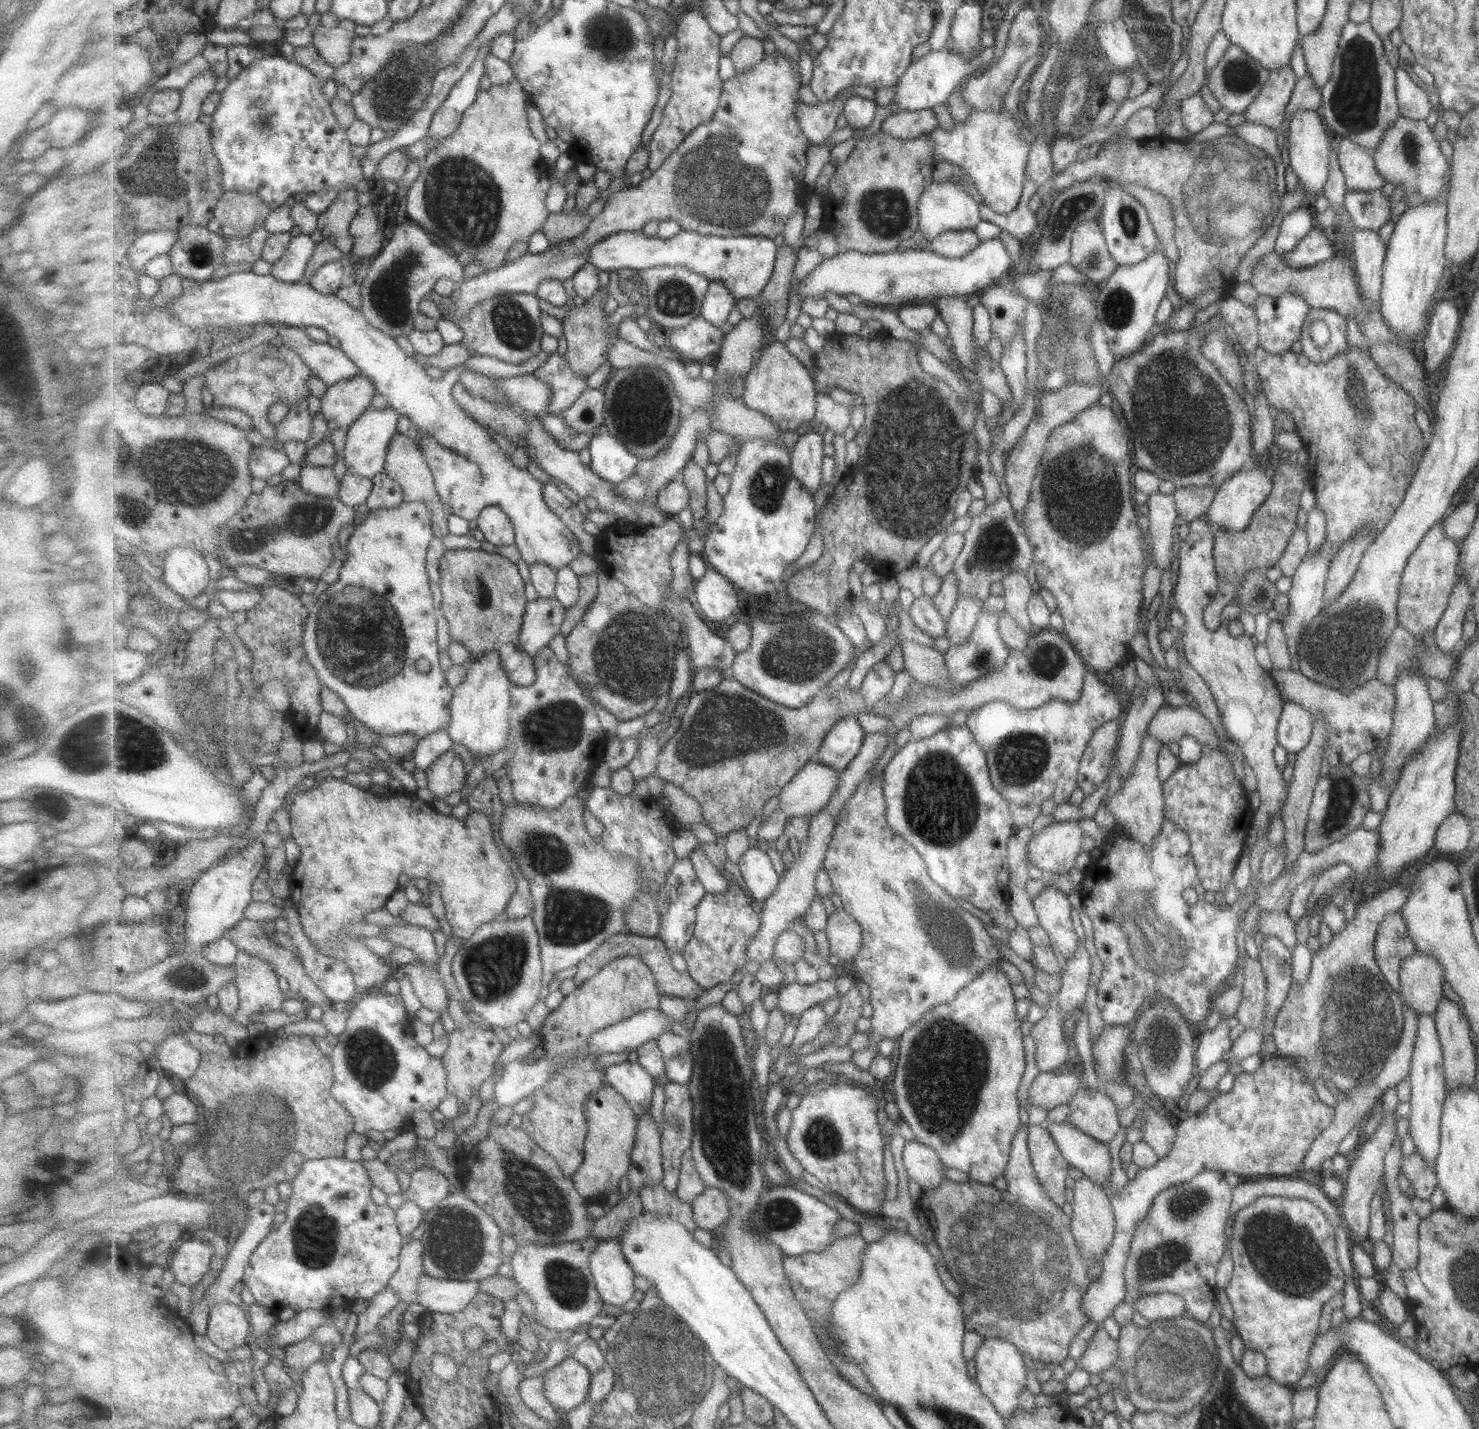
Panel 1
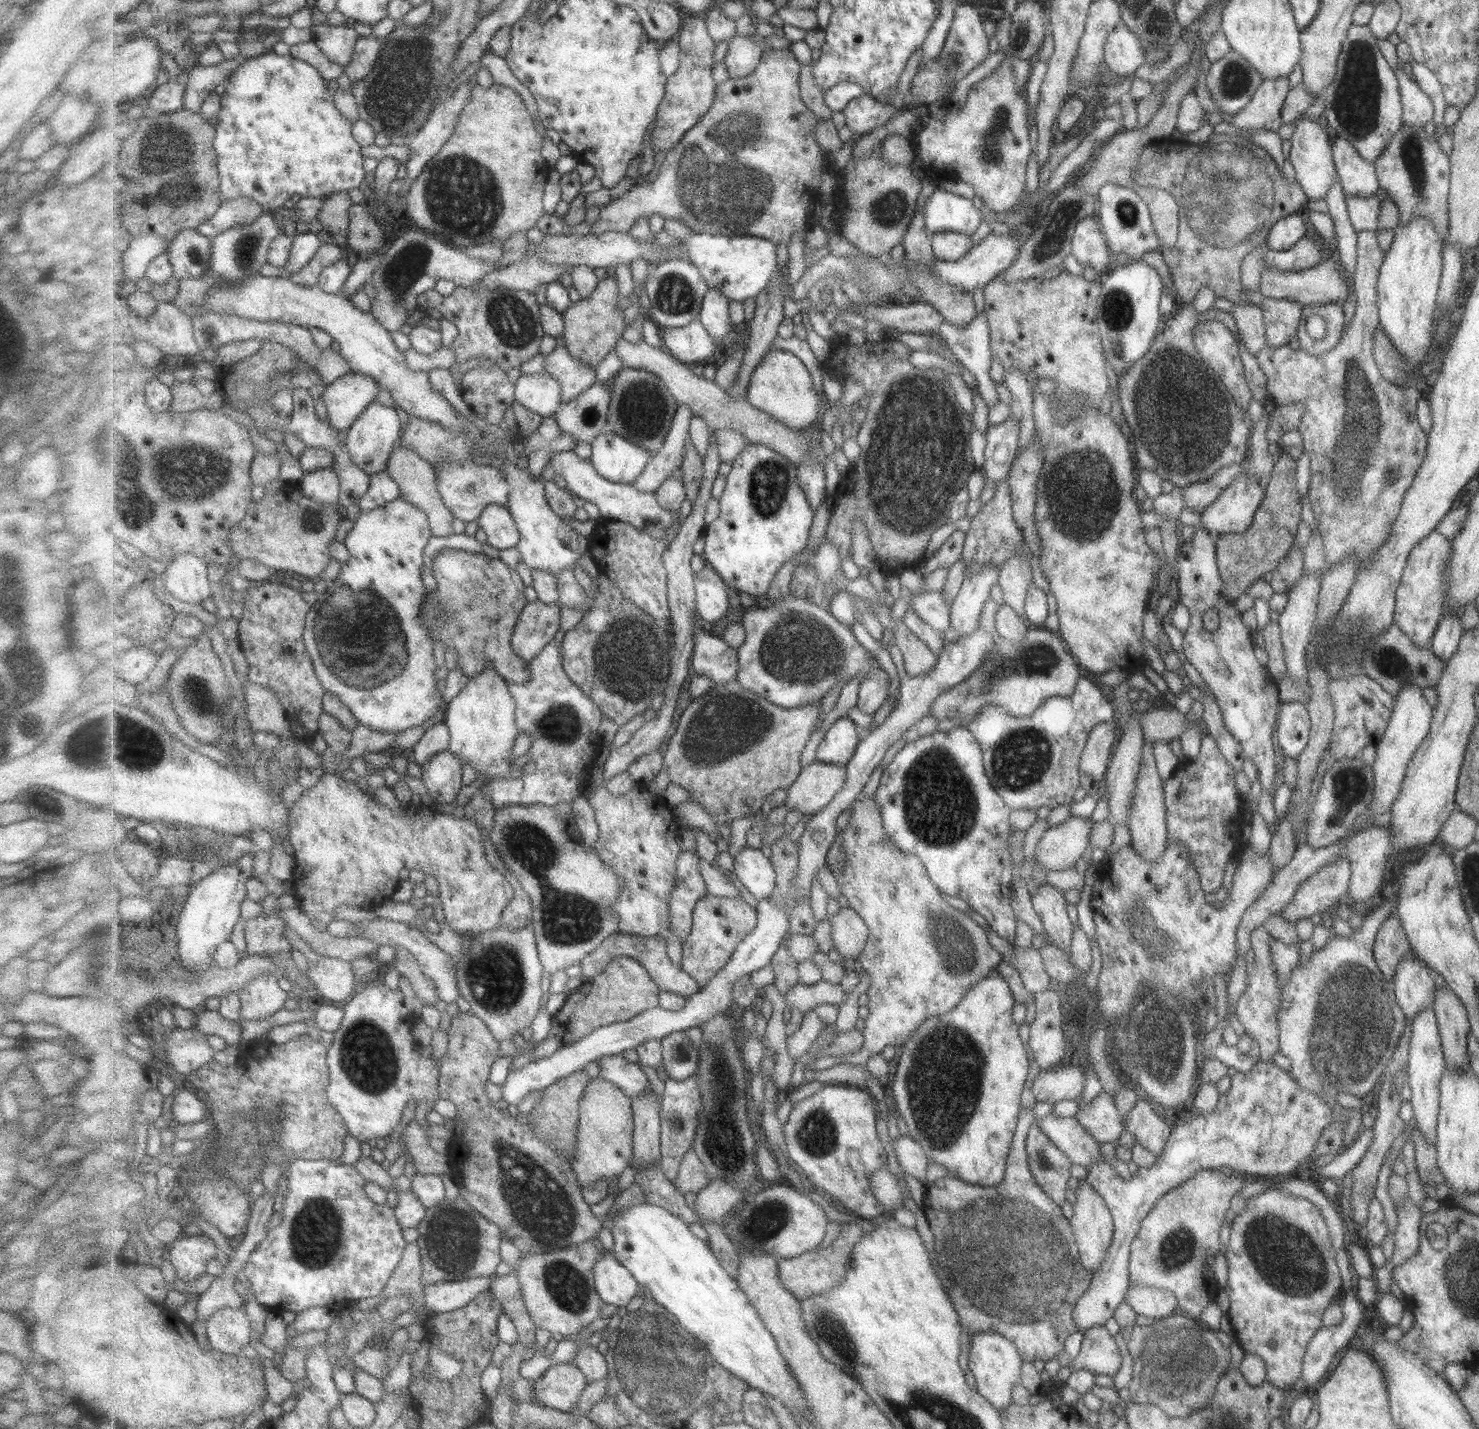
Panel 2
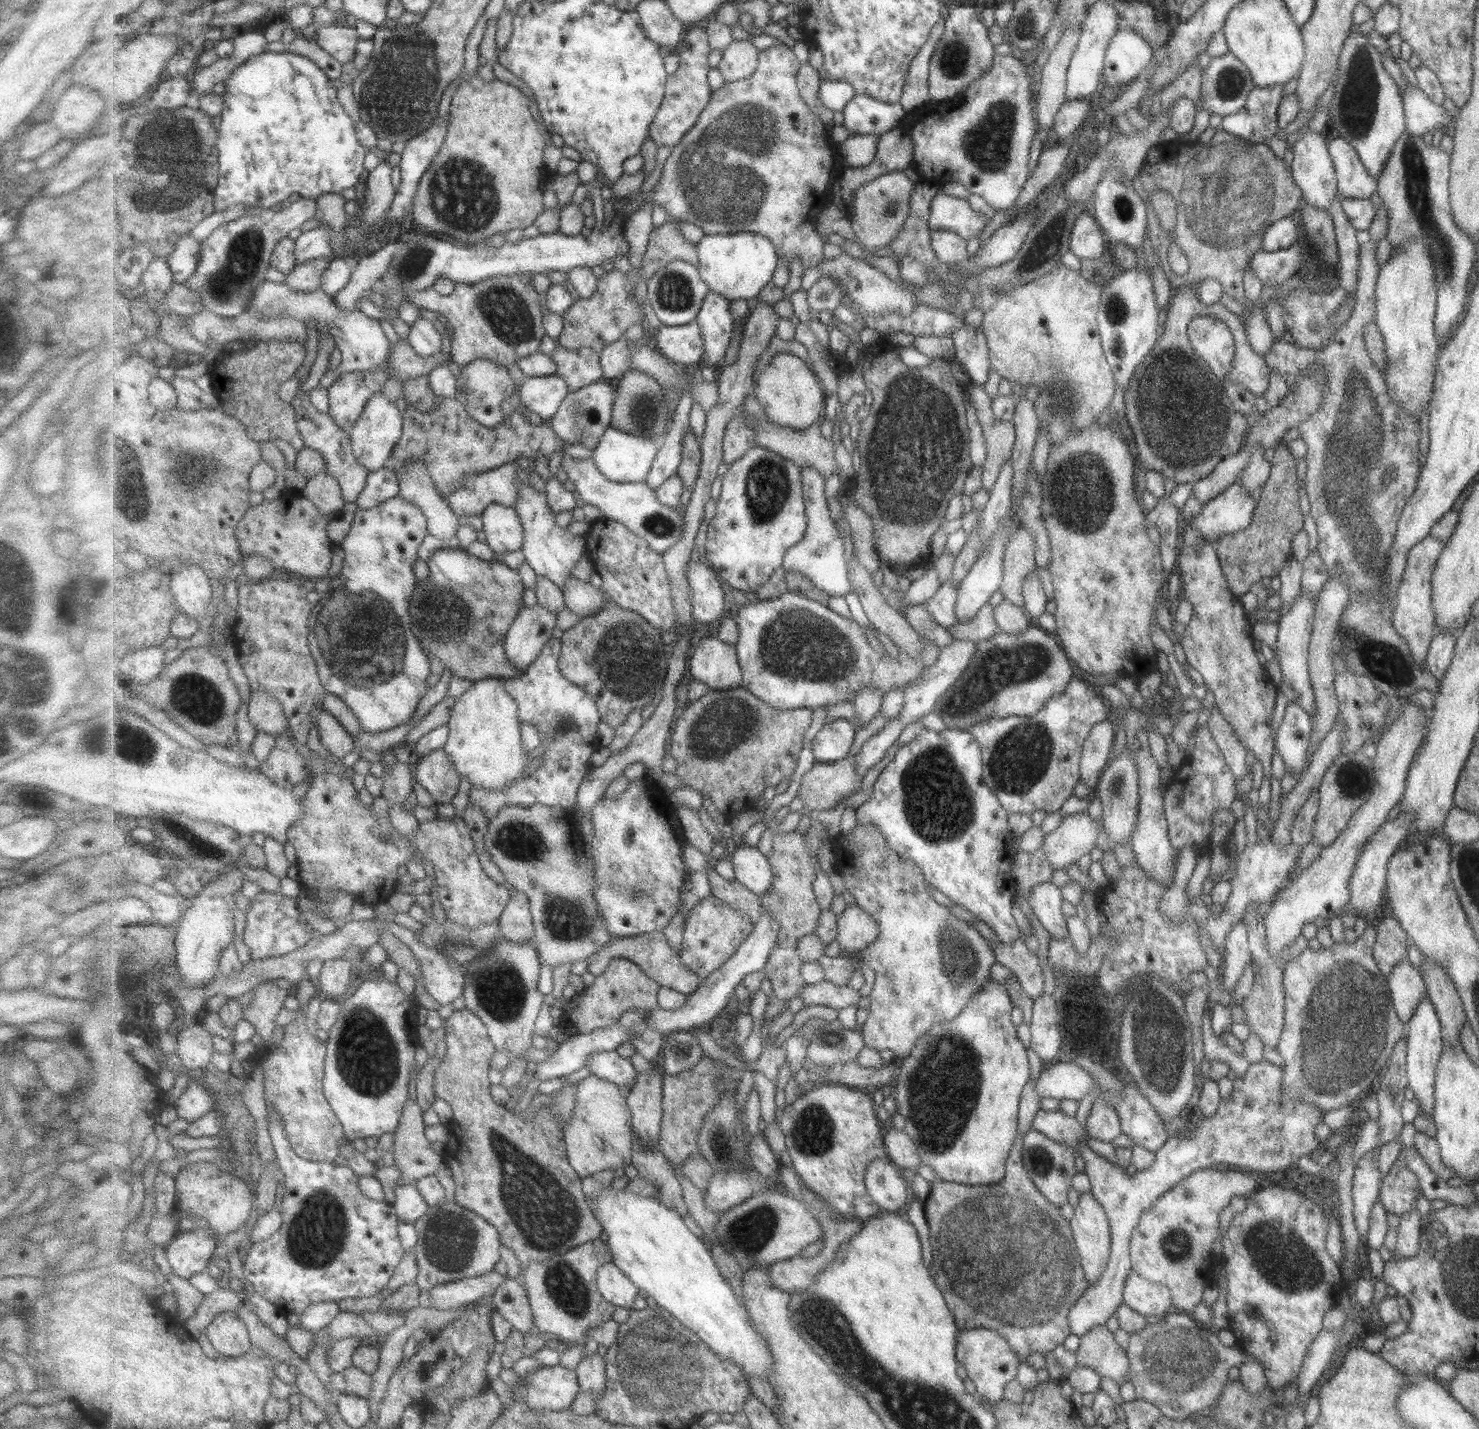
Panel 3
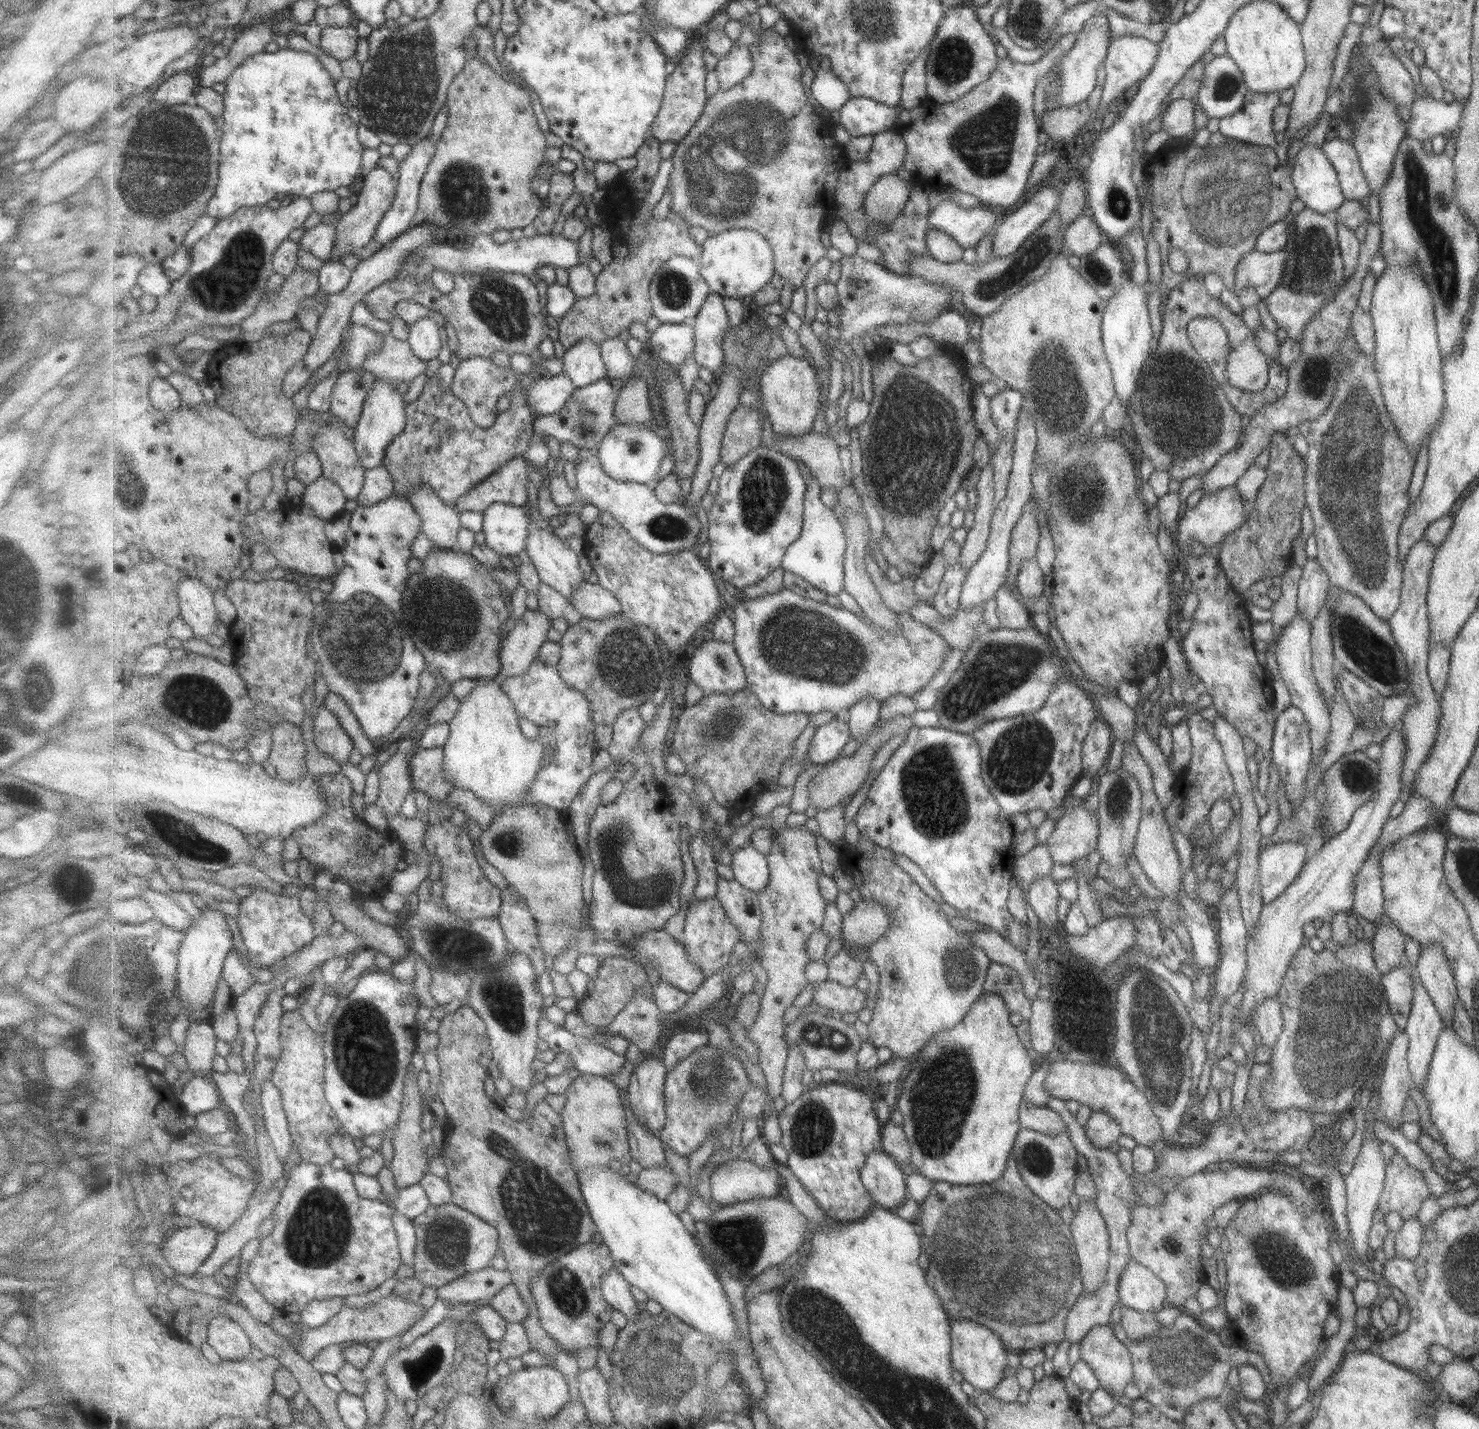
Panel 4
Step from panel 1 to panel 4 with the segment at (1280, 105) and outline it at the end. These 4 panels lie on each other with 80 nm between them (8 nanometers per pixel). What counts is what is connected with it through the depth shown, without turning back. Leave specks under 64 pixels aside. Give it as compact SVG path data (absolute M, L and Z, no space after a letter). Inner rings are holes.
M1246 92L1242 107L1219 119L1217 132L1227 138L1278 150L1272 129L1272 112L1279 104L1279 93Z

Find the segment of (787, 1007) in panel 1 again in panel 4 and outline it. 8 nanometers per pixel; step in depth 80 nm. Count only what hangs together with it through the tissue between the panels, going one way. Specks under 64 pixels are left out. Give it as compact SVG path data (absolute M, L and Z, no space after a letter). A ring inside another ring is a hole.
M827 980L814 990L811 1002L842 1015L851 1013L857 1015L865 1010L868 1001L865 989Z

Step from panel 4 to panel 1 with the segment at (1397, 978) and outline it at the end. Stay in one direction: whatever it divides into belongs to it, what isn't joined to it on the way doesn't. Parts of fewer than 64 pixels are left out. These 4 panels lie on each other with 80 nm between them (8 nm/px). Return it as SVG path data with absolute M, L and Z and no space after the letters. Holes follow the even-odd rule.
M1413 953L1404 958L1398 970L1399 1000L1417 1015L1433 1015L1443 982L1441 965L1432 956Z

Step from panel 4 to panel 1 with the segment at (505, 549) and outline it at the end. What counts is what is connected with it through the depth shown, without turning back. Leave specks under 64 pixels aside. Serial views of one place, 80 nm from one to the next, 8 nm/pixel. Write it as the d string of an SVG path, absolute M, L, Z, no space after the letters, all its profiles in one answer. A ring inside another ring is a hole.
M499 505L485 507L476 520L478 530L495 547L511 546L516 542L516 530L508 513Z

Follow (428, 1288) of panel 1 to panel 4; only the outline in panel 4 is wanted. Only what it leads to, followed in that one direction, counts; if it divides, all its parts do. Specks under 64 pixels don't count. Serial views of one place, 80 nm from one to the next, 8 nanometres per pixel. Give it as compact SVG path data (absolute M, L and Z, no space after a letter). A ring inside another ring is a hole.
M490 1267L453 1280L453 1283L437 1289L436 1292L437 1297L444 1299L449 1306L469 1304L485 1298L491 1300L500 1290L512 1284L512 1281L513 1276L509 1270L501 1271Z

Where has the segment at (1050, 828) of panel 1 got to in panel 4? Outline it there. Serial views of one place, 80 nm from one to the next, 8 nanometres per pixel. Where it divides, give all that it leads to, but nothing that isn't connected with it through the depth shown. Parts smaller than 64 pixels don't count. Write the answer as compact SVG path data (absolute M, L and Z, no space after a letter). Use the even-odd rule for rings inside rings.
M1083 806L1065 809L1044 844L1052 863L1071 865L1083 860L1096 845L1098 820Z

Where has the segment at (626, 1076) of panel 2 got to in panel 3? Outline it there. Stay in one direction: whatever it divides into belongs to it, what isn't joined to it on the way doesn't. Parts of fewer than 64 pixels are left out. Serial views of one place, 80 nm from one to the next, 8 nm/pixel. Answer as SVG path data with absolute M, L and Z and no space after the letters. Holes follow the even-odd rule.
M615 1050L592 1054L585 1067L590 1068L595 1076L613 1081L613 1084L620 1085L622 1089L631 1089L640 1075L631 1058L619 1056Z

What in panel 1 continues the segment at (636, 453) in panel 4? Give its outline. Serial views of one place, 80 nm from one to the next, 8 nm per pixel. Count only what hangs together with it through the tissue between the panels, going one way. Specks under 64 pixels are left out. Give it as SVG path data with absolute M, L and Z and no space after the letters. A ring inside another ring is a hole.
M602 431L593 437L590 446L591 468L611 484L619 484L636 474L641 462L631 448L612 433Z

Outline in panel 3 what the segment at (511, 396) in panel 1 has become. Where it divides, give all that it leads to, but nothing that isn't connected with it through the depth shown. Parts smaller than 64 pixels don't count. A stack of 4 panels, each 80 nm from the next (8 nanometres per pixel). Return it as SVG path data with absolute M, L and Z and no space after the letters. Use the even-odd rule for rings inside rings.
M531 376L524 377L518 398L533 417L549 420L570 393L569 385L561 376Z

